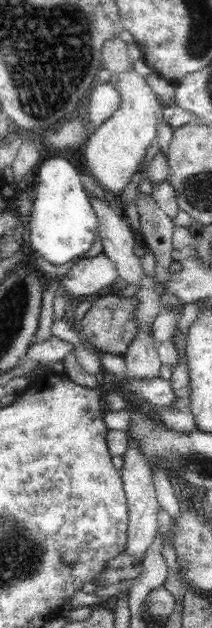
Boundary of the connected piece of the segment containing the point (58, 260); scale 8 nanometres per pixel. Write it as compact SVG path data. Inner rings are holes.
M60 155L48 157L42 162L36 179L39 184L34 191L27 239L34 252L54 265L62 265L90 249L99 234L98 218L80 181L77 167L66 158Z

